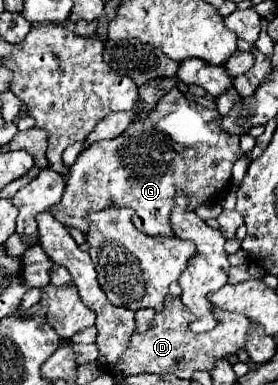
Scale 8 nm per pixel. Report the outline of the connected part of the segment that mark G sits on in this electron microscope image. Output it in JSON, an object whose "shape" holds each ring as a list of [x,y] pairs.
{"shape":[[[171,88],[165,92],[153,110],[147,112],[145,120],[135,120],[121,136],[113,140],[101,140],[85,148],[75,164],[69,168],[67,186],[63,192],[63,198],[57,206],[51,208],[51,214],[55,220],[59,220],[67,228],[77,228],[79,232],[87,234],[91,228],[91,214],[105,210],[105,208],[133,208],[133,224],[141,232],[149,236],[175,236],[171,228],[171,210],[175,206],[175,194],[181,190],[189,198],[189,210],[195,210],[197,206],[209,204],[227,190],[231,184],[231,168],[237,158],[243,156],[243,150],[239,148],[239,136],[229,134],[221,128],[221,116],[217,110],[209,110],[195,100],[185,98],[179,88]]]}

